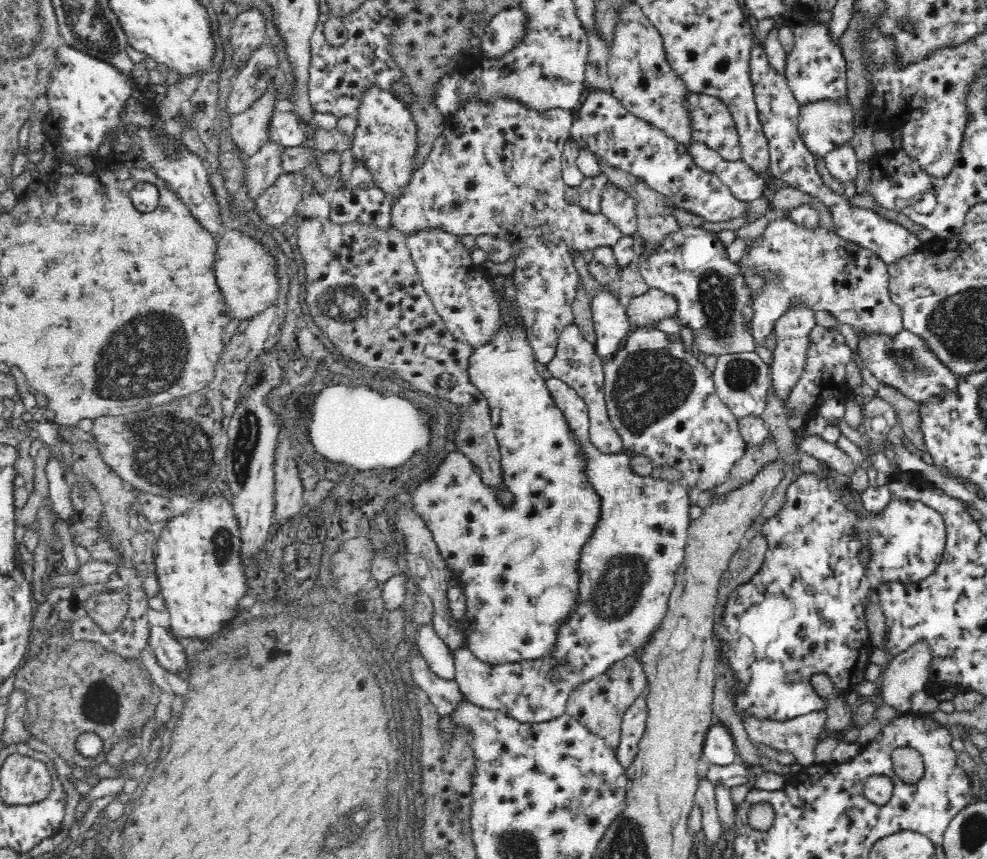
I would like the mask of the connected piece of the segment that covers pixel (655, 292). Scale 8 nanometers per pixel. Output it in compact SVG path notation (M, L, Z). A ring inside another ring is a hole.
M651 287L643 296L636 297L628 304L628 315L632 324L637 326L653 326L655 321L665 317L678 317L680 304L674 294Z

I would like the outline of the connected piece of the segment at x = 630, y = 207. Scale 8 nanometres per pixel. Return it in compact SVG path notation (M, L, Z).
M609 178L600 190L599 211L610 219L621 231L623 236L637 235L637 216L634 201L629 194L614 184Z

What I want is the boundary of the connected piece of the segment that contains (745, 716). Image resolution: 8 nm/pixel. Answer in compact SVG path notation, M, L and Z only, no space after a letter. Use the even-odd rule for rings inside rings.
M739 708L740 720L744 723L748 738L754 744L763 743L779 750L786 750L792 753L796 759L796 768L805 767L814 763L814 750L818 745L818 739L822 728L824 728L827 714L825 710L814 710L808 714L802 714L798 718L780 722L770 718L758 718L754 716L747 708Z

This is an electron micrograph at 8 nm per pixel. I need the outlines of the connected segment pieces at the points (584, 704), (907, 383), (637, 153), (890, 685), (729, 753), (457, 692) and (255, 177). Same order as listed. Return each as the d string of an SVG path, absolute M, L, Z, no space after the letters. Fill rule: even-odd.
M638 654L624 656L611 664L606 672L576 682L568 692L565 713L573 716L592 734L602 738L606 746L615 752L621 743L621 722L624 713L636 697L647 690L647 684L646 671Z
M904 328L895 336L885 333L858 333L858 335L859 363L868 368L882 385L919 403L955 388L957 376L930 349L926 337Z
M589 89L576 111L568 139L574 140L580 151L590 151L611 167L637 176L652 190L666 195L676 208L689 210L704 220L732 220L747 210L747 202L738 200L718 176L695 163L687 145L630 113L613 93Z
M918 636L906 650L891 657L880 678L877 697L894 706L898 714L908 711L909 697L924 686L931 676L933 650L925 636Z
M719 718L708 726L702 752L712 764L727 765L739 761L739 752L731 728Z
M416 647L411 650L410 663L416 686L430 697L441 716L448 718L465 698L458 681L455 678L445 679L435 675Z
M271 138L260 150L246 158L246 190L250 198L256 200L261 192L285 172L283 154L286 147Z

